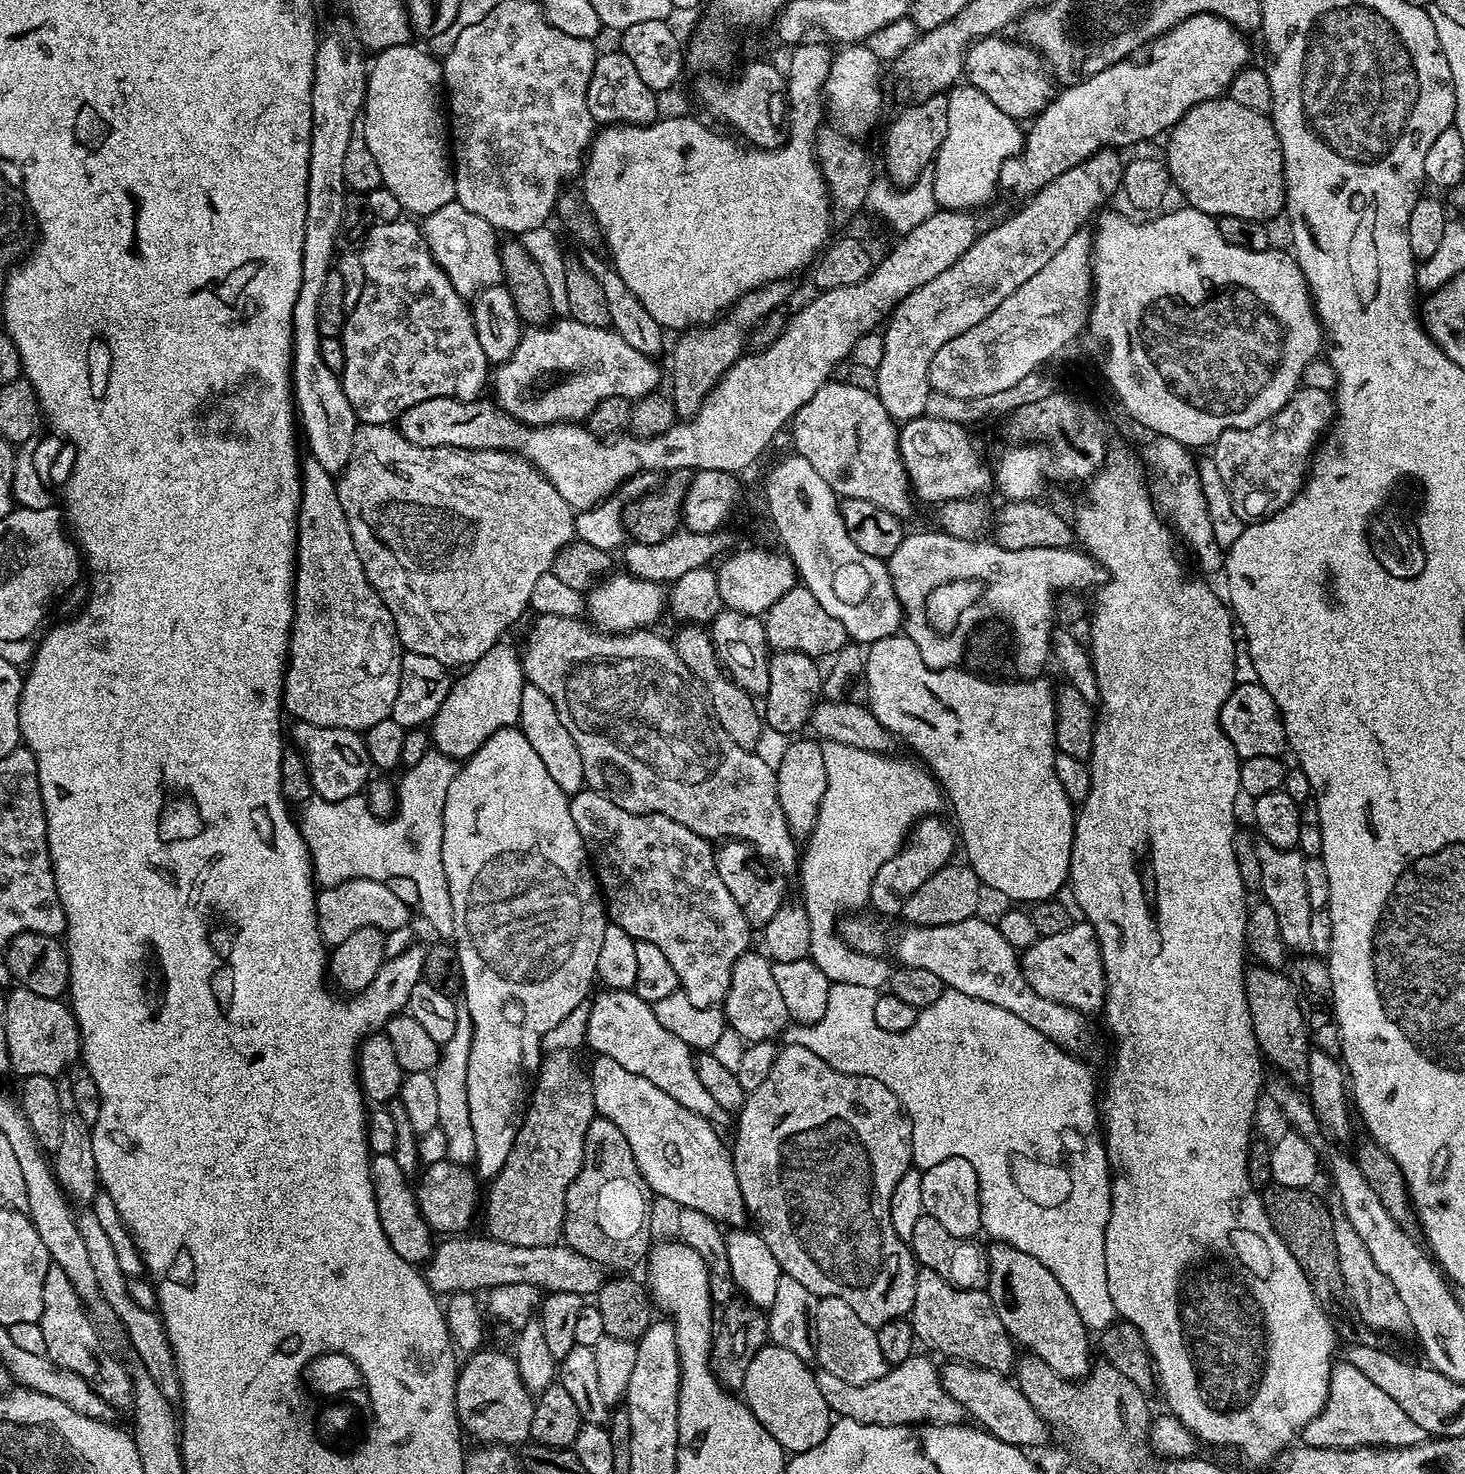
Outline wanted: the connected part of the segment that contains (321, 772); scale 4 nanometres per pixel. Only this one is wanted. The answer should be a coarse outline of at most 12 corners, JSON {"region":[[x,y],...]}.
{"region":[[297,727],[313,793],[361,795],[374,769],[354,728]]}

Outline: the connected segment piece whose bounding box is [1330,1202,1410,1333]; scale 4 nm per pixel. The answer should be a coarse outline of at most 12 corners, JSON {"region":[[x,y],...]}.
{"region":[[1338,1202],[1338,1266],[1354,1312],[1376,1332],[1408,1332],[1405,1303],[1374,1266]]}

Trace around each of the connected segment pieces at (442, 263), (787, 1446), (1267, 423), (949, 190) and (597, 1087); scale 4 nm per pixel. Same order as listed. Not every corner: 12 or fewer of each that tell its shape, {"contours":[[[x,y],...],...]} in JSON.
{"contours":[[[453,202],[423,217],[432,257],[460,296],[501,283],[486,218]],[[767,1343],[742,1398],[791,1455],[826,1438],[813,1369]],[[1300,386],[1210,455],[1255,522],[1291,504],[1333,420],[1333,393]],[[981,90],[947,93],[930,173],[941,209],[977,210],[1023,149]],[[614,1058],[596,1111],[622,1130],[647,1191],[714,1221],[746,1209],[729,1149]]]}

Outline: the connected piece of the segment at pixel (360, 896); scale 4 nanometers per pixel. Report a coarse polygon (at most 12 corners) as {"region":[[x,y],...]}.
{"region":[[385,881],[321,887],[316,925],[328,946],[360,927],[407,929],[409,906]]}

